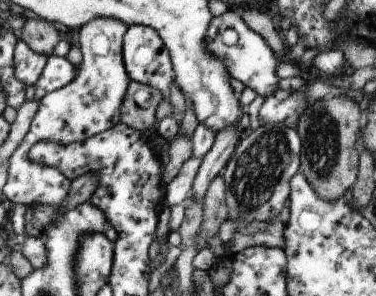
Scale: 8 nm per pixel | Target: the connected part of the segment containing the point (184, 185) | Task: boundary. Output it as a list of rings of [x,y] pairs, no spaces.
[[[193,157],[188,159],[178,176],[172,183],[165,185],[166,188],[166,202],[165,205],[171,208],[174,205],[182,205],[188,197],[191,196],[194,181],[198,176],[203,159],[200,157]]]

